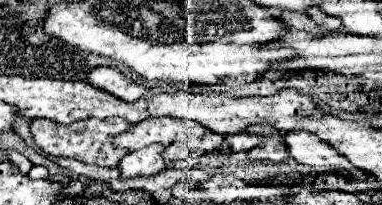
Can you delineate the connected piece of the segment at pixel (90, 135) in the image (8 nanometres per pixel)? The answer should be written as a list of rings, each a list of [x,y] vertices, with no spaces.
[[[119,117],[113,119],[83,119],[71,125],[57,125],[57,121],[49,119],[37,119],[31,125],[31,135],[35,139],[35,145],[47,153],[47,155],[61,155],[61,157],[73,157],[83,163],[91,163],[97,167],[117,167],[121,157],[129,151],[115,147],[113,137],[127,133],[131,129],[129,121],[121,121]]]

